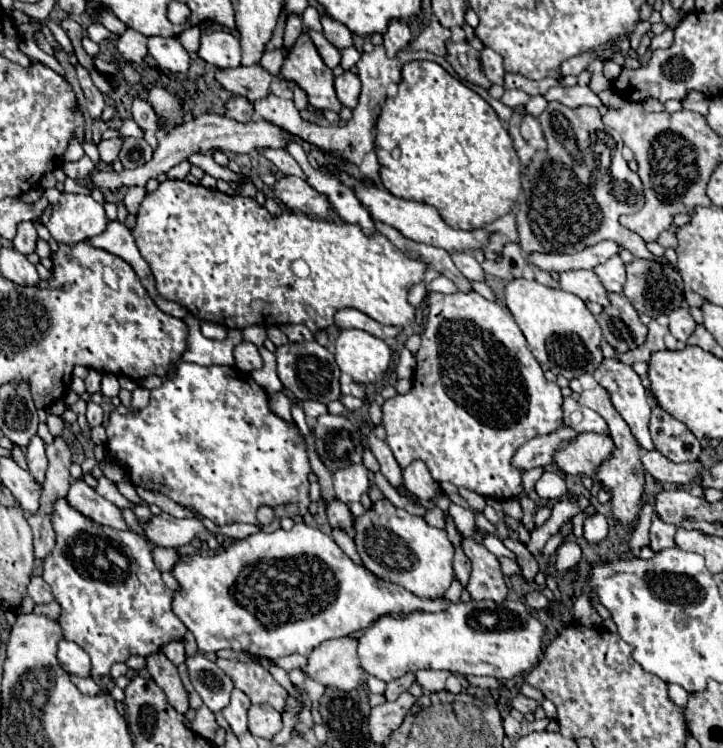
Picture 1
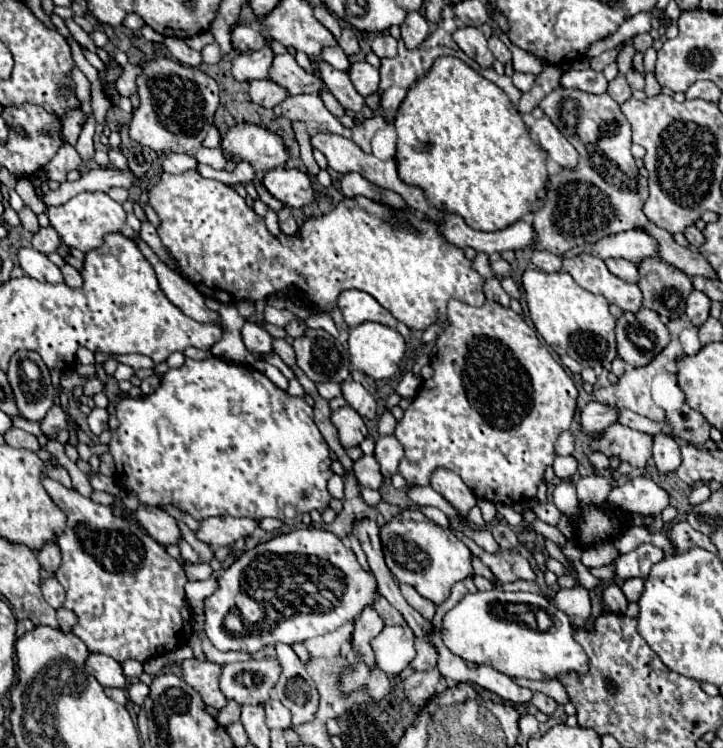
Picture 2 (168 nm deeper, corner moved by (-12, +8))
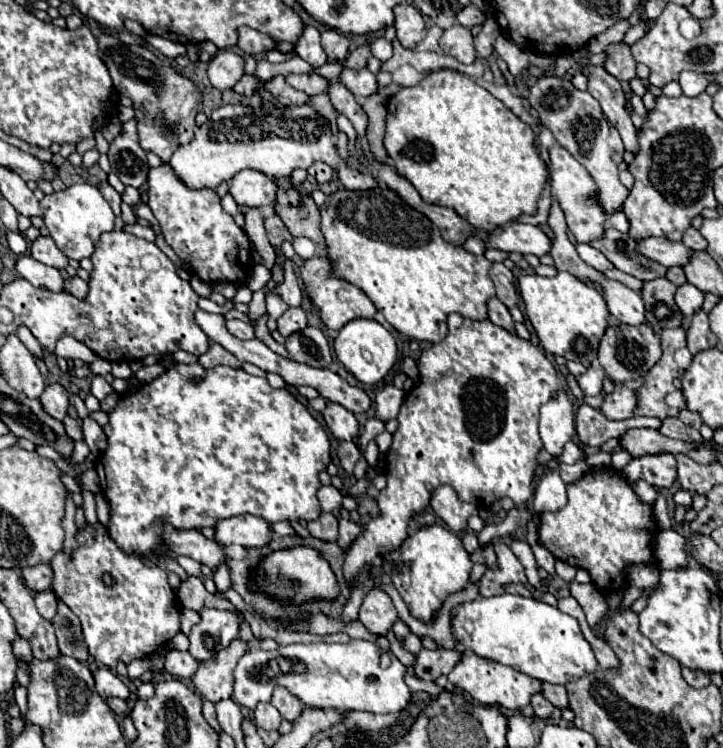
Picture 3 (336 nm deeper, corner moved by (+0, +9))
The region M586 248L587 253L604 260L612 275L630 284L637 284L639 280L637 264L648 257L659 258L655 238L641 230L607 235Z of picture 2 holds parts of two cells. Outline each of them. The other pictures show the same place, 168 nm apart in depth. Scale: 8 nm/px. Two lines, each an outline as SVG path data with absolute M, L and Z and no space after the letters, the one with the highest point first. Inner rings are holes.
M628 230L607 235L586 248L587 253L602 260L621 258L640 264L648 257L659 258L655 238L641 230Z
M608 258L604 260L604 264L612 275L630 284L637 284L639 280L637 263L621 258Z

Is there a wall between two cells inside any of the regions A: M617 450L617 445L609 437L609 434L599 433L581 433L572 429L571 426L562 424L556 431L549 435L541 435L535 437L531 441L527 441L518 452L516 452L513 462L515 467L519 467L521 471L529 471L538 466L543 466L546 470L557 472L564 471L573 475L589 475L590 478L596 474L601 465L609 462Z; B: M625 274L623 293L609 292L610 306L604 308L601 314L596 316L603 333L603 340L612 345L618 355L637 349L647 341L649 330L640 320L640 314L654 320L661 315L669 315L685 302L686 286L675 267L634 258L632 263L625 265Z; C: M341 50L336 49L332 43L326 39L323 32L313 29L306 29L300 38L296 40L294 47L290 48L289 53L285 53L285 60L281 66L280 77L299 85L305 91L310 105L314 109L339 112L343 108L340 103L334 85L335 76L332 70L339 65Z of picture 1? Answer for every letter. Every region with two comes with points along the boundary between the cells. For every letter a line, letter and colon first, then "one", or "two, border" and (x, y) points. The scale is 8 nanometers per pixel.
A: two, border (579, 435), (554, 454), (554, 465), (558, 469)
B: two, border (622, 294), (631, 304), (639, 314)
C: two, border (306, 31), (305, 34), (315, 47), (320, 59), (332, 69)

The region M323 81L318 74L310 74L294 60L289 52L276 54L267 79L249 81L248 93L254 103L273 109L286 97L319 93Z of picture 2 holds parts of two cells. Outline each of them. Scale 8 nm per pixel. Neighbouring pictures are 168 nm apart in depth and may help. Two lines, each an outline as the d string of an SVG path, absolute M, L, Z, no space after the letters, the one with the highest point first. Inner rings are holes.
M289 52L275 55L267 79L283 86L289 96L319 93L323 84L318 74L304 71Z
M270 79L249 81L248 93L254 103L266 109L273 109L289 97L283 86L276 85L276 82Z

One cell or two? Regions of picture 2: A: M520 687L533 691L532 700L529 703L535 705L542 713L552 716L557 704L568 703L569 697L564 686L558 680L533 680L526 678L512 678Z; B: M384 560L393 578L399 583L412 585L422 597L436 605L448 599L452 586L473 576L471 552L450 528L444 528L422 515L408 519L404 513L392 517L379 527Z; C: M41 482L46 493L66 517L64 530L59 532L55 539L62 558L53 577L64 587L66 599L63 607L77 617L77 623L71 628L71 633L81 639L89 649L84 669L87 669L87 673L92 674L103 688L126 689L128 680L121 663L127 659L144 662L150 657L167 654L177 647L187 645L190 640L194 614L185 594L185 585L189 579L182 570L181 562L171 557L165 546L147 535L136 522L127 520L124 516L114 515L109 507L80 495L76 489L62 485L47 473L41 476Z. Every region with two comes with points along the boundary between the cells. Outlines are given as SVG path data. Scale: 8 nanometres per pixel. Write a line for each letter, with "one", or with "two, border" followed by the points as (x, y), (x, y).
A: two, border (533, 692), (543, 692), (557, 703)
B: one
C: two, border (89, 652), (107, 654), (120, 664)

